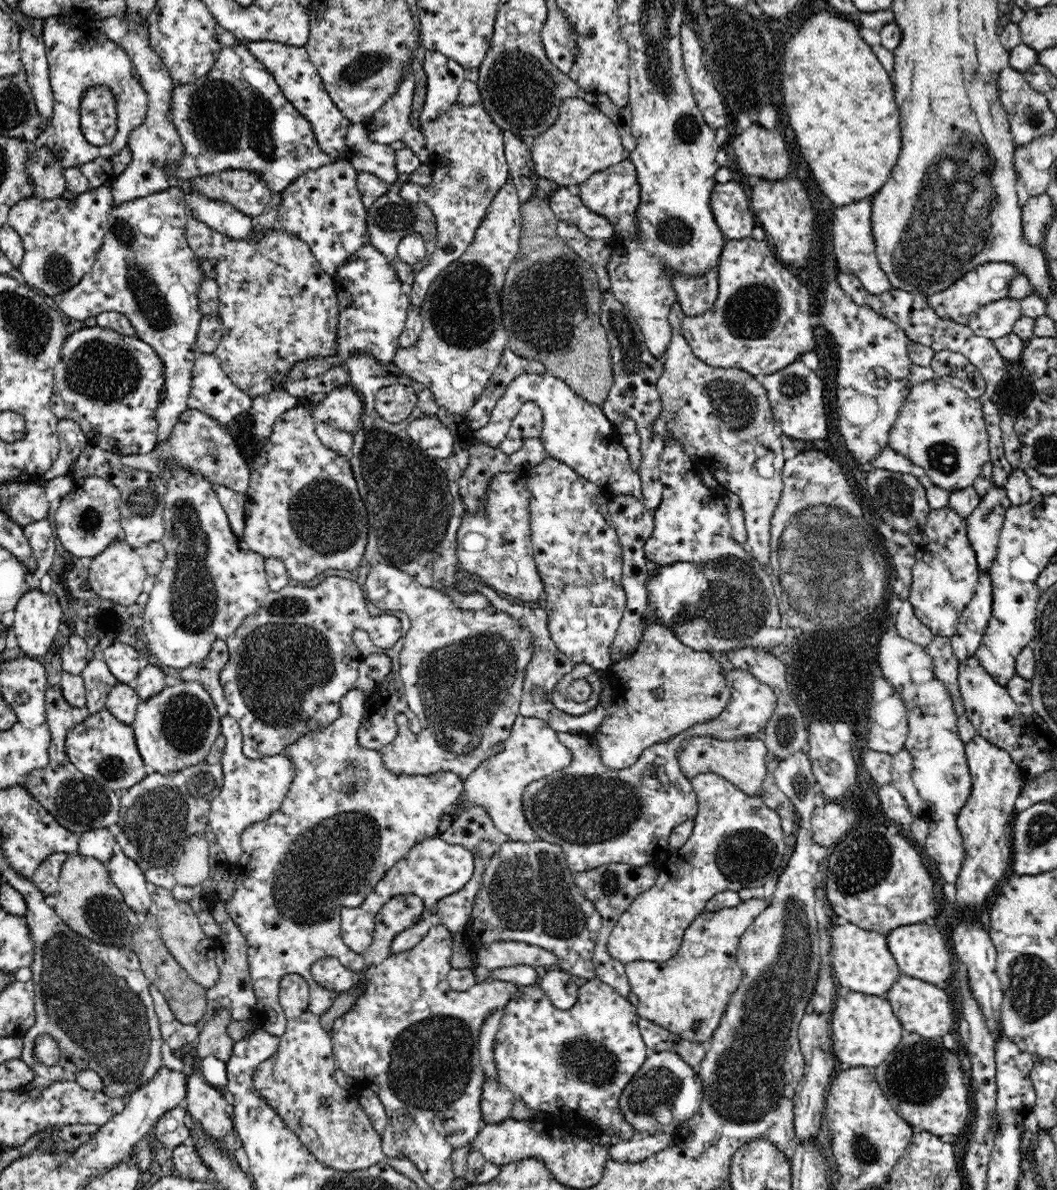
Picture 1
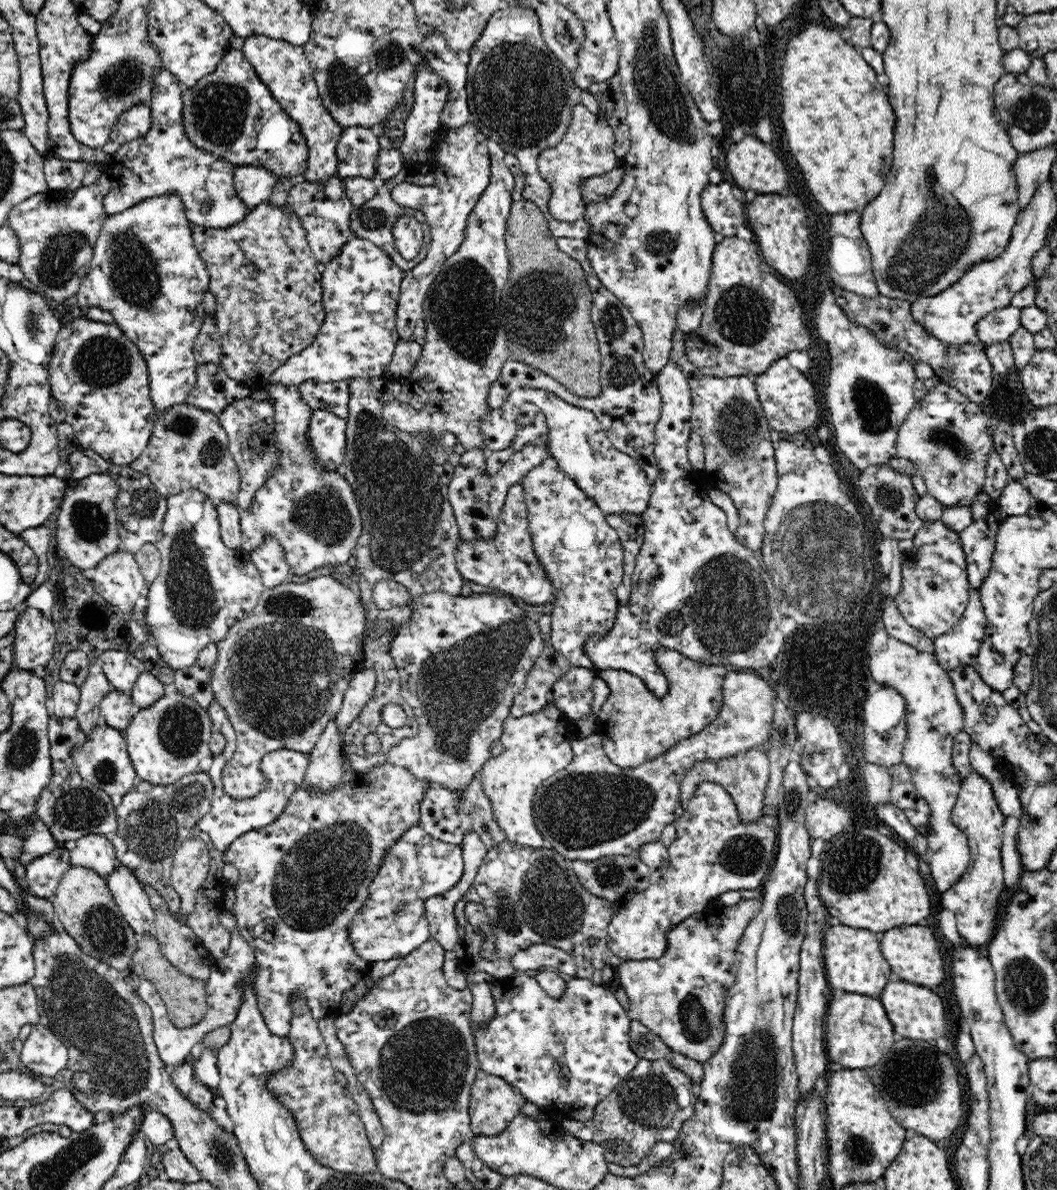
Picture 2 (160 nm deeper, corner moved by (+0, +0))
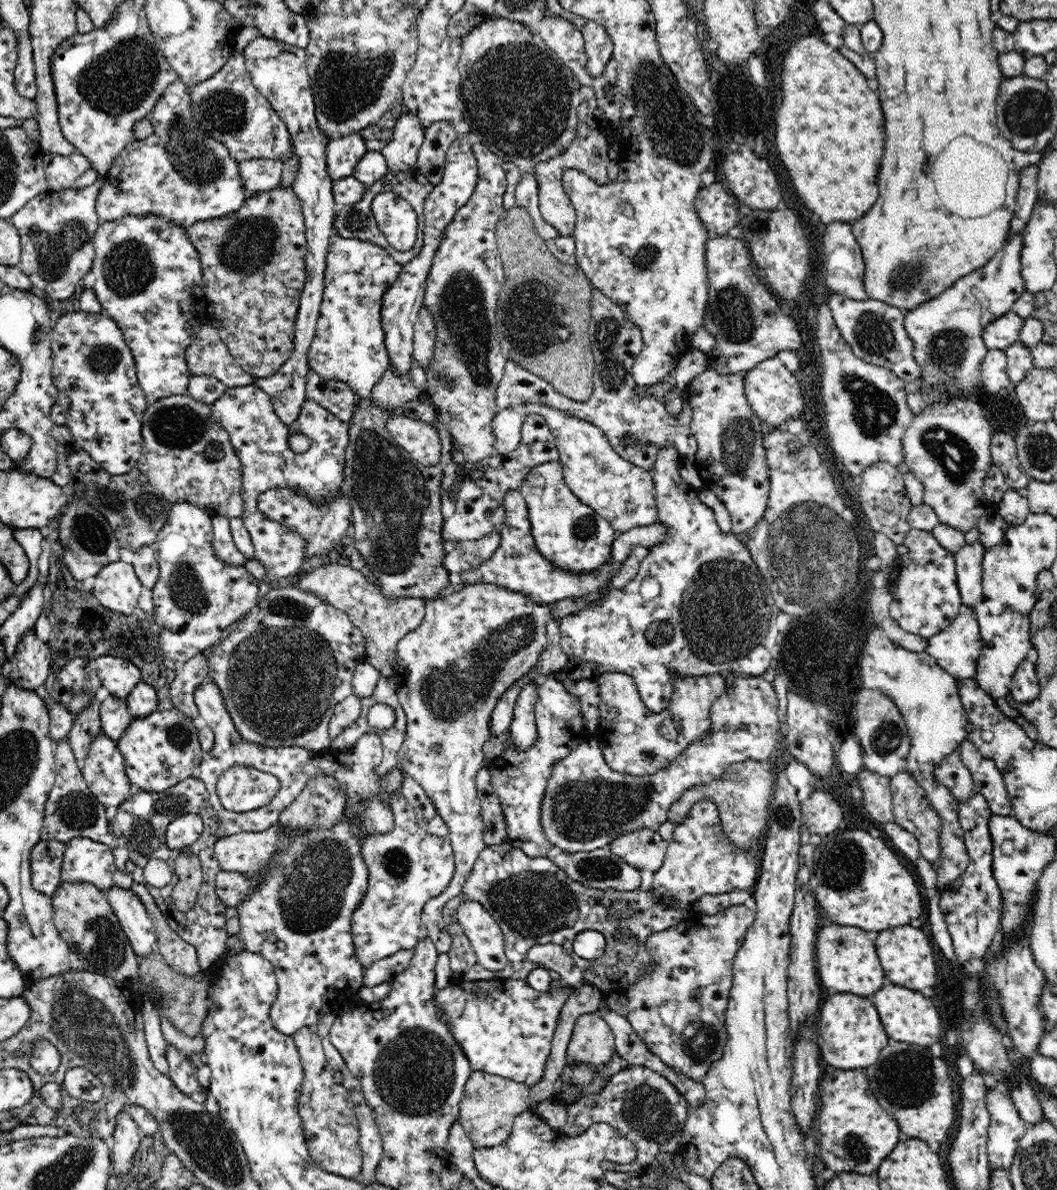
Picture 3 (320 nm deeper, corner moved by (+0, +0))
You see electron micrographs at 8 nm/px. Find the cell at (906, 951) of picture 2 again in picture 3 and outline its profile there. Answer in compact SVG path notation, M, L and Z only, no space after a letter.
M902 926L902 928L888 928L878 933L874 940L876 952L880 956L885 976L890 978L892 984L898 984L904 988L910 988L920 992L923 988L934 987L936 984L936 956L932 948L931 938L926 936L921 928Z

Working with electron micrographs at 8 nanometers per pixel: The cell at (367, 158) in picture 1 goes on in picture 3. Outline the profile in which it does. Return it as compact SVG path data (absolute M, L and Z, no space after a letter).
M358 134L331 140L326 147L326 164L330 178L335 182L352 176L355 164L366 154L368 148L365 140Z

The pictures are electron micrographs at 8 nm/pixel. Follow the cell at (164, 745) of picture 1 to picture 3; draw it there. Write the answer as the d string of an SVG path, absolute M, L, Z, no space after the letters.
M175 705L169 710L154 710L148 716L135 718L116 741L126 761L128 781L134 789L160 793L182 780L195 777L203 755L197 730L192 718L182 714Z

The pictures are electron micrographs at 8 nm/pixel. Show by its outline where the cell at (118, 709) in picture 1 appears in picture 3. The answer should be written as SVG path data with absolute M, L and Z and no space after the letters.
M112 695L101 703L99 717L102 733L114 741L117 741L124 734L128 725L135 719L129 713L125 701Z

